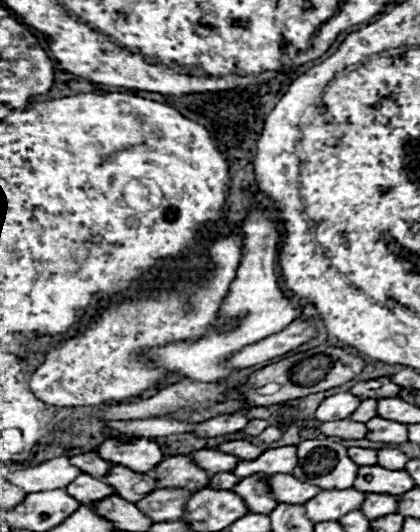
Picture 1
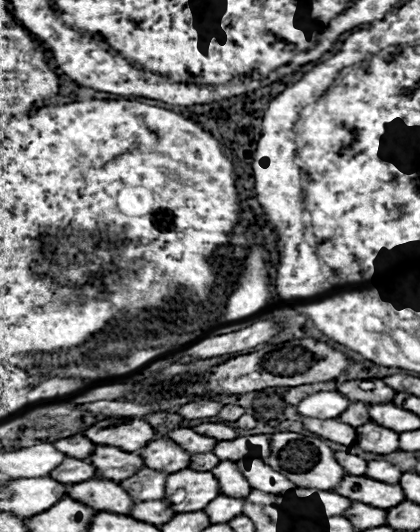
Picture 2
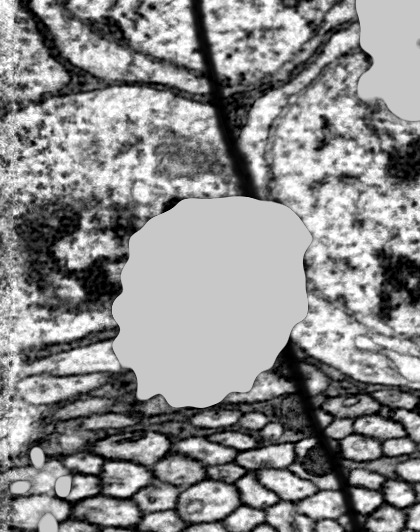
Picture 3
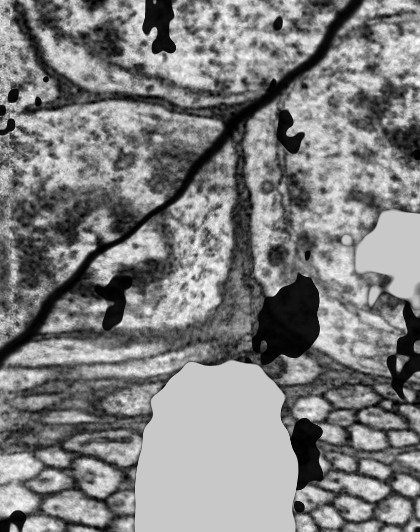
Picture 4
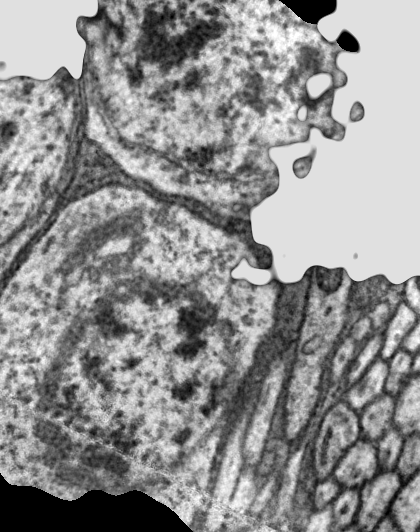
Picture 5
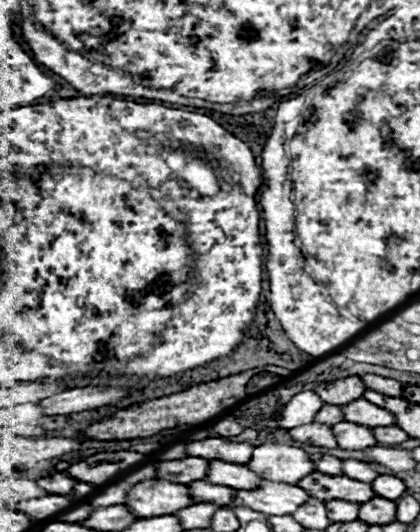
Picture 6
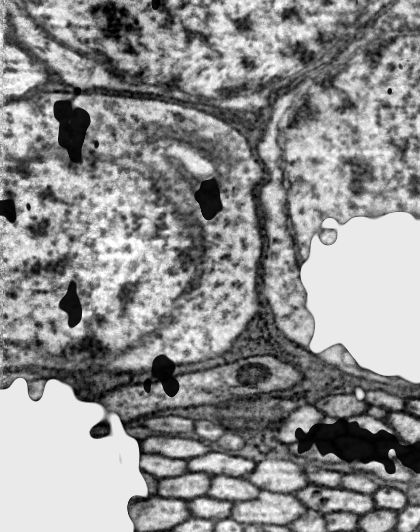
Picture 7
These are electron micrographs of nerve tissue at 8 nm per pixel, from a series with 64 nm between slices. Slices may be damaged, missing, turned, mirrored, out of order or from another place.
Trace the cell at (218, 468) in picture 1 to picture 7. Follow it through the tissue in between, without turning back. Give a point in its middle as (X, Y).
(158, 466)

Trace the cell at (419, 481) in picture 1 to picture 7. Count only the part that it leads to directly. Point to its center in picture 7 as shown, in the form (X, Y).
(385, 498)

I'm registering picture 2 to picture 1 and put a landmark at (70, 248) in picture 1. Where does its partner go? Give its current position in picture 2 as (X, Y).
(71, 256)

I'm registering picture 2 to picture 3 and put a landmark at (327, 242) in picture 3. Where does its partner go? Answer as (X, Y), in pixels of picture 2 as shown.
(352, 254)

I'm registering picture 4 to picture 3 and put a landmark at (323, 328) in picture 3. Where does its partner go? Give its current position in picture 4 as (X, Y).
(326, 317)

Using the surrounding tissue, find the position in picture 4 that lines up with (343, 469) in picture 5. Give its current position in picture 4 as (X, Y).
(76, 466)

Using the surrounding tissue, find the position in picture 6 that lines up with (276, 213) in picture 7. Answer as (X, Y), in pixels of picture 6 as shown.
(281, 221)

